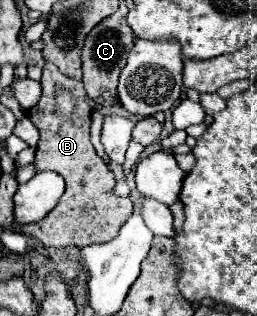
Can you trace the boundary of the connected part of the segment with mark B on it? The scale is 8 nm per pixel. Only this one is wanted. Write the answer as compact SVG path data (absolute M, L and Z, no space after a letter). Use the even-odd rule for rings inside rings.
M44 63L44 75L42 75L42 97L36 107L26 111L26 117L38 127L40 131L40 143L36 149L34 167L36 173L54 171L60 173L66 181L66 191L60 197L58 205L38 223L30 223L22 227L22 233L32 234L41 241L45 247L84 247L92 243L106 243L112 241L120 229L120 225L130 217L134 203L126 197L116 197L114 191L114 175L108 169L108 165L96 155L96 149L90 143L90 111L92 107L86 103L86 89L62 75L62 71L52 63ZM56 85L66 85L74 97L76 97L76 111L70 121L58 117L54 113L54 91Z

